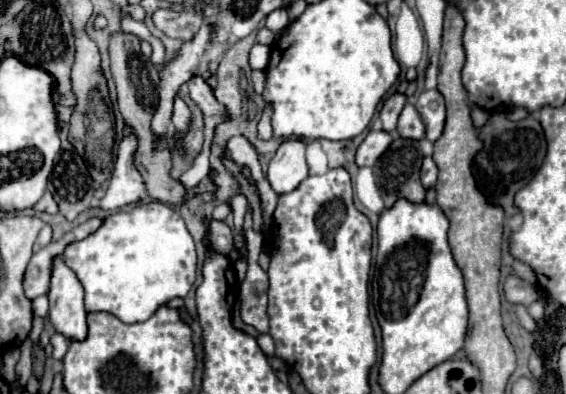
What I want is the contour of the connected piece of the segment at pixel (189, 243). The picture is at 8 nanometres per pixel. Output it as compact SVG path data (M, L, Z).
M162 202L110 214L86 240L64 252L66 266L84 286L88 312L110 312L126 324L148 320L172 298L184 298L196 280L196 248L180 212Z

